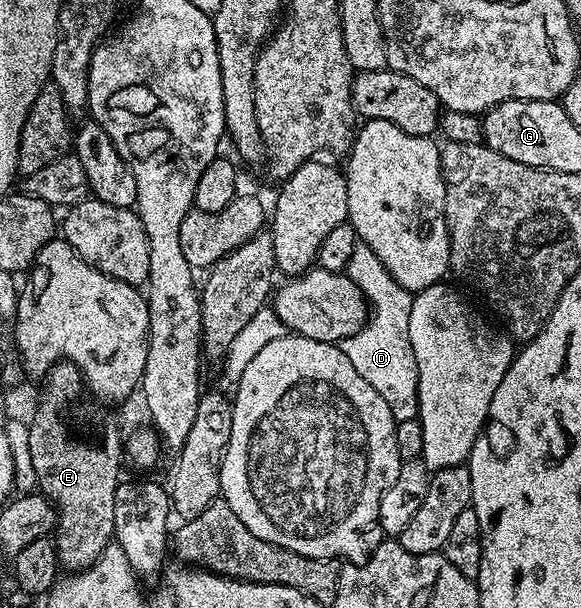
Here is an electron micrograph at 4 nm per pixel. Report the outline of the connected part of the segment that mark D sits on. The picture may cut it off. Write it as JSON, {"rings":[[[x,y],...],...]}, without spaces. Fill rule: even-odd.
{"rings":[[[362,242],[356,244],[345,274],[362,290],[369,305],[369,315],[364,328],[339,341],[339,349],[349,362],[353,362],[357,374],[361,374],[361,378],[365,378],[365,382],[369,382],[369,386],[373,386],[373,390],[389,402],[389,410],[396,422],[416,419],[419,415],[419,375],[413,346],[409,342],[412,293],[395,281],[393,274],[385,270],[381,258],[377,258],[377,254],[373,254],[373,250]]]}

